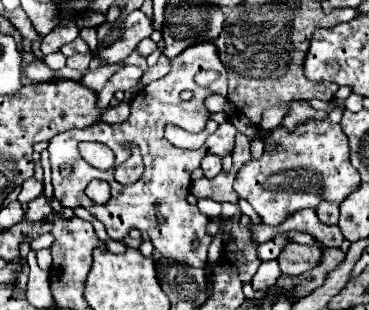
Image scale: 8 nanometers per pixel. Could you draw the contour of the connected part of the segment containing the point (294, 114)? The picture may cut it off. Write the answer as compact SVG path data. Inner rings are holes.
M293 100L293 102L289 102L289 112L285 114L285 118L279 124L279 128L285 128L287 132L295 132L295 128L299 124L305 124L307 120L325 120L327 117L327 112L315 110L309 102L305 102L305 100Z

